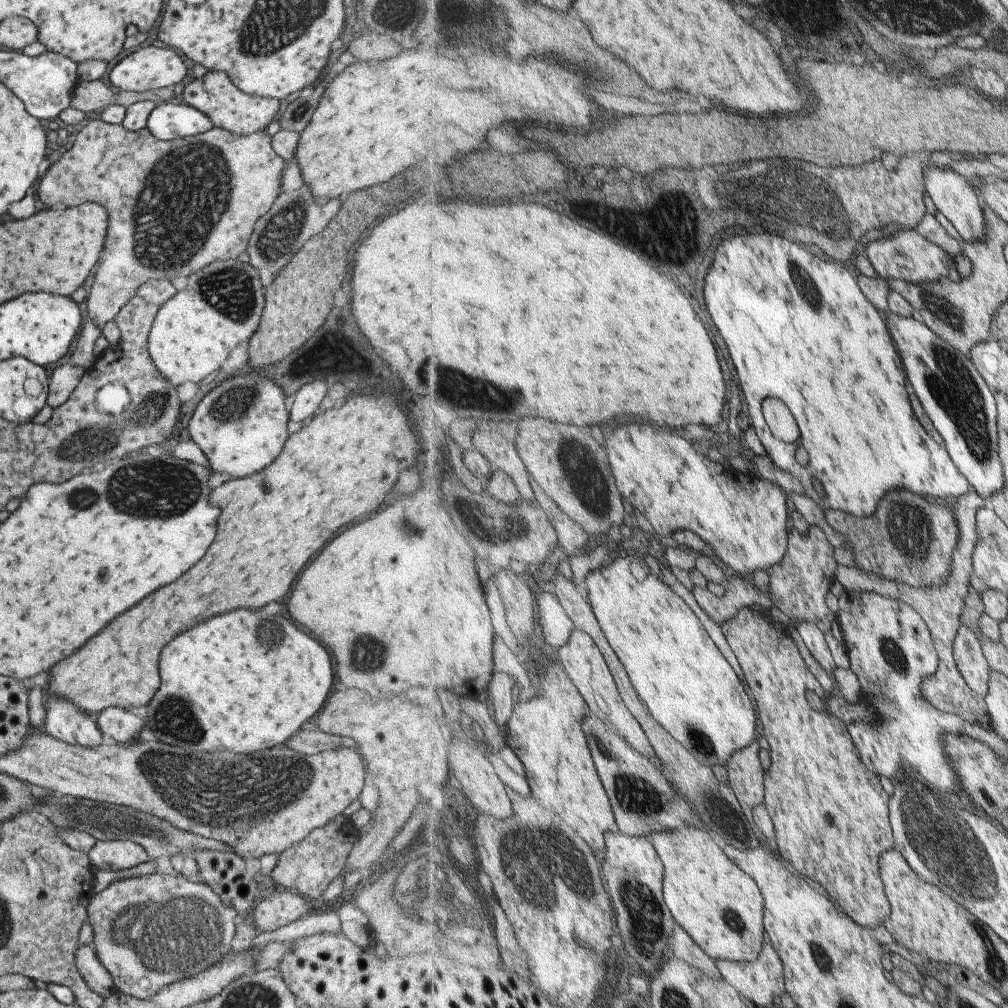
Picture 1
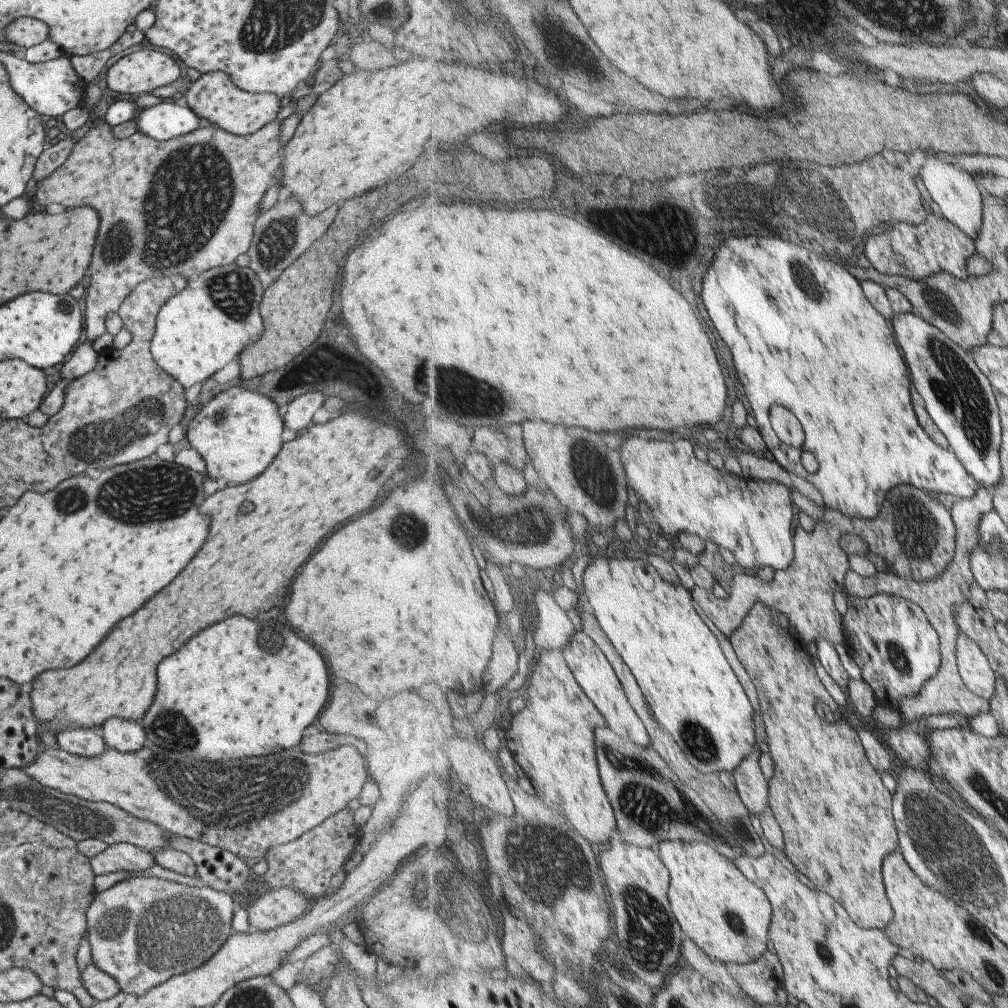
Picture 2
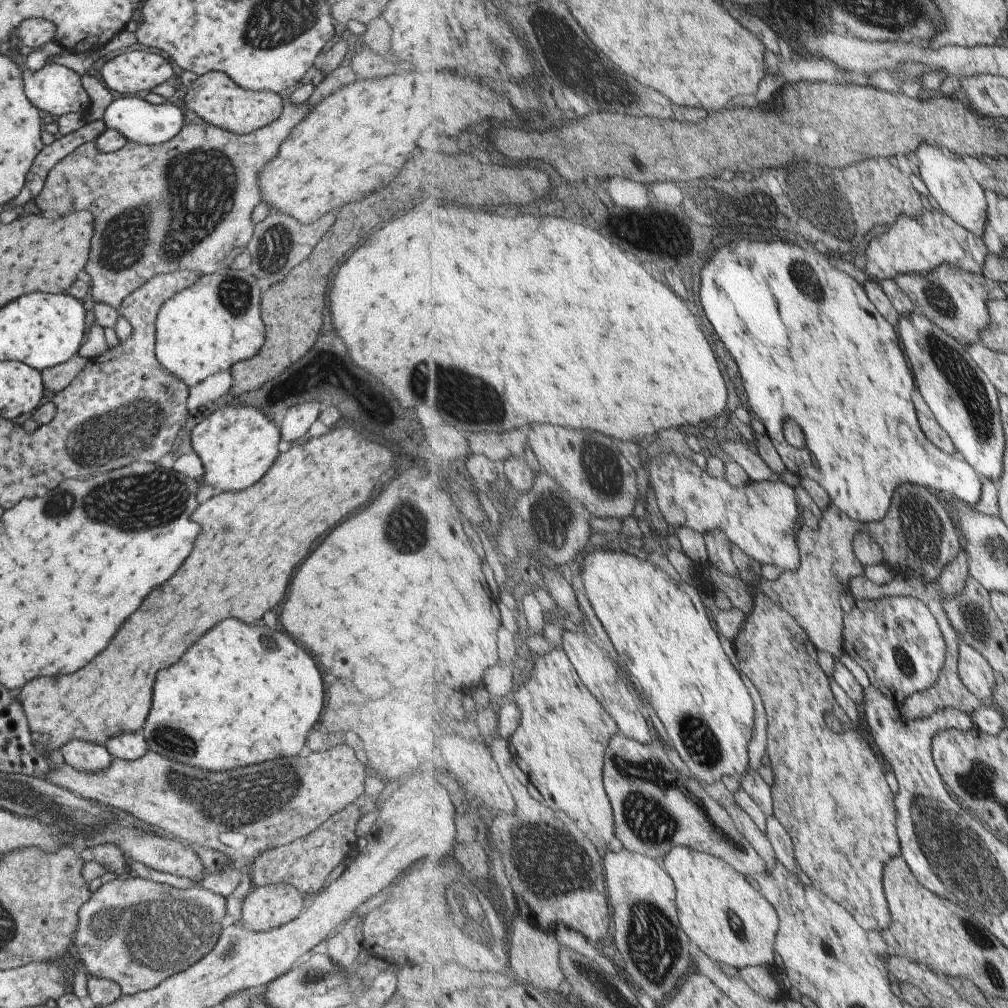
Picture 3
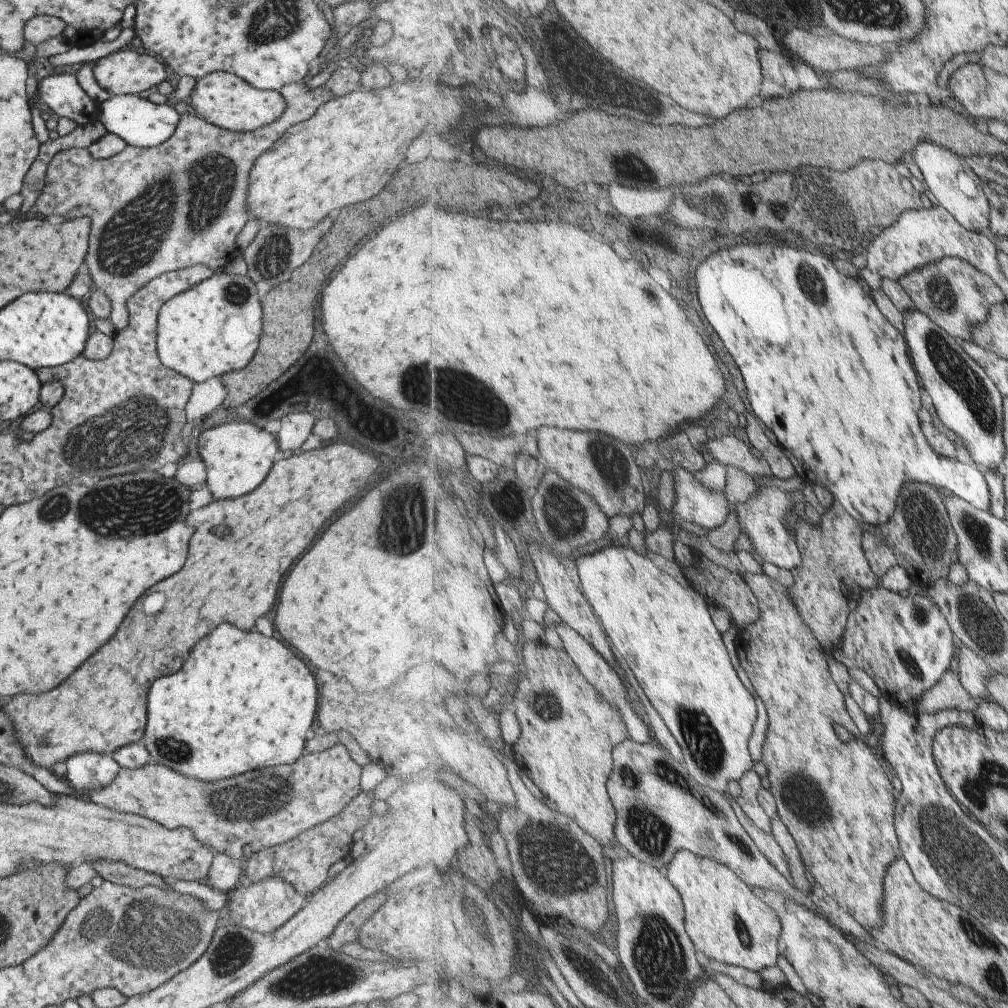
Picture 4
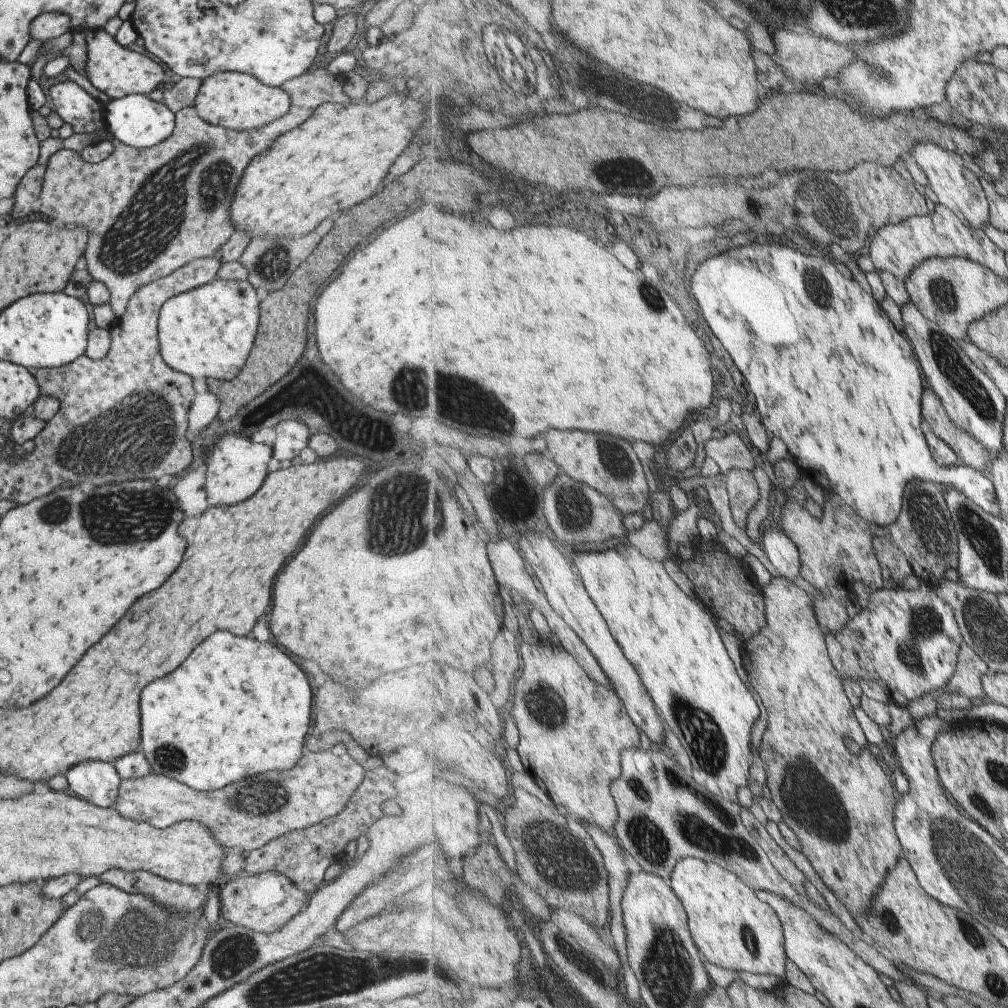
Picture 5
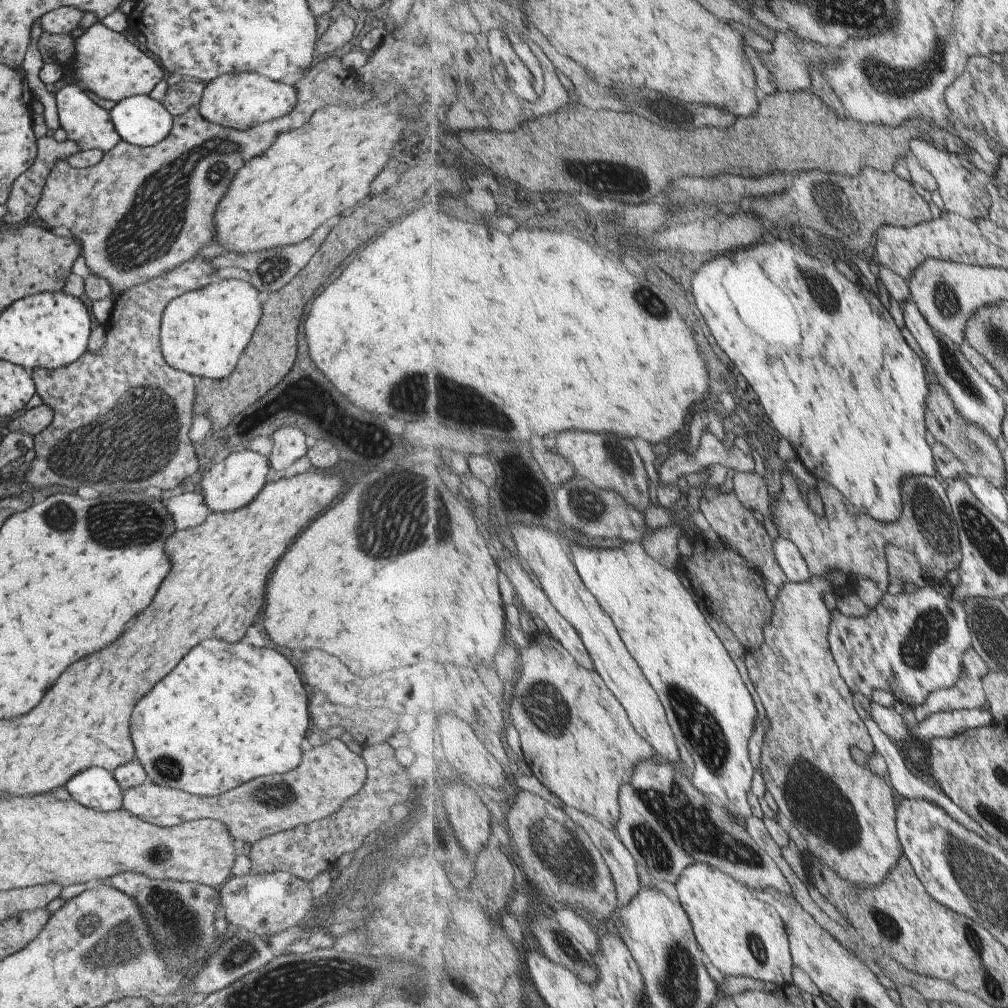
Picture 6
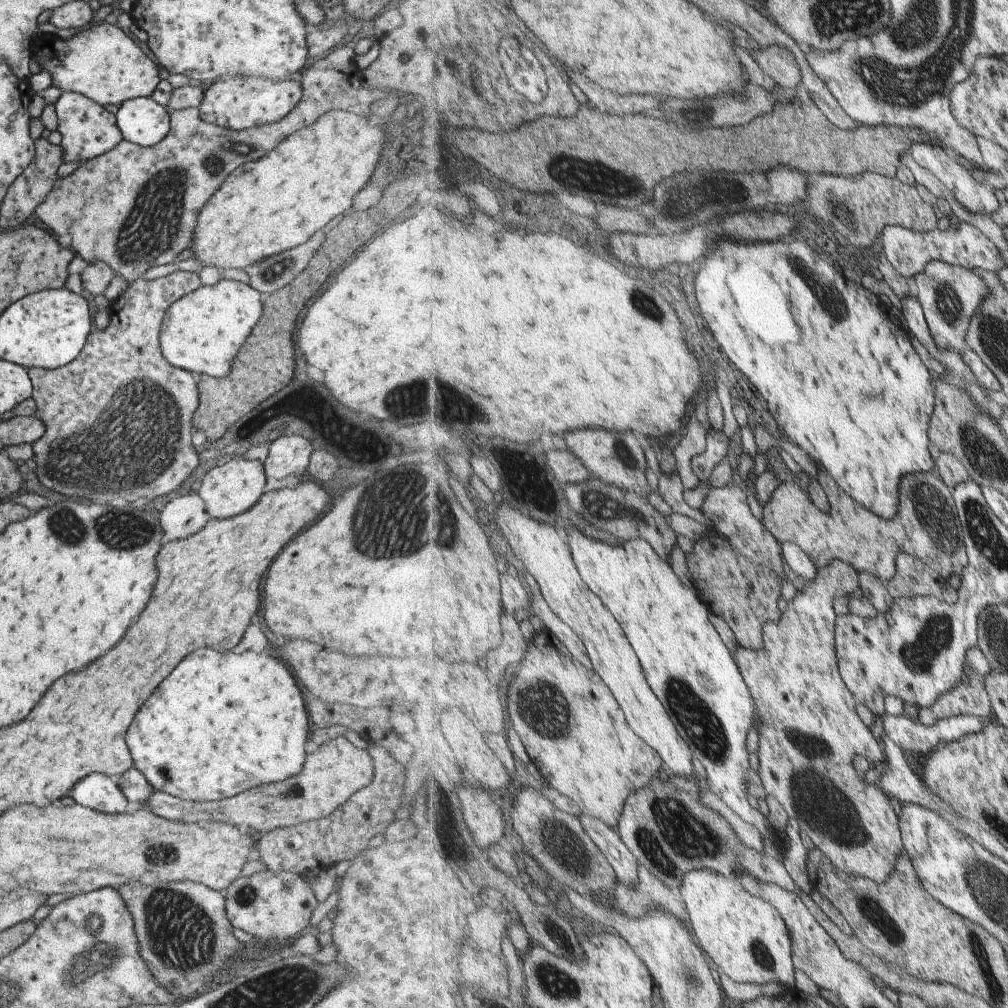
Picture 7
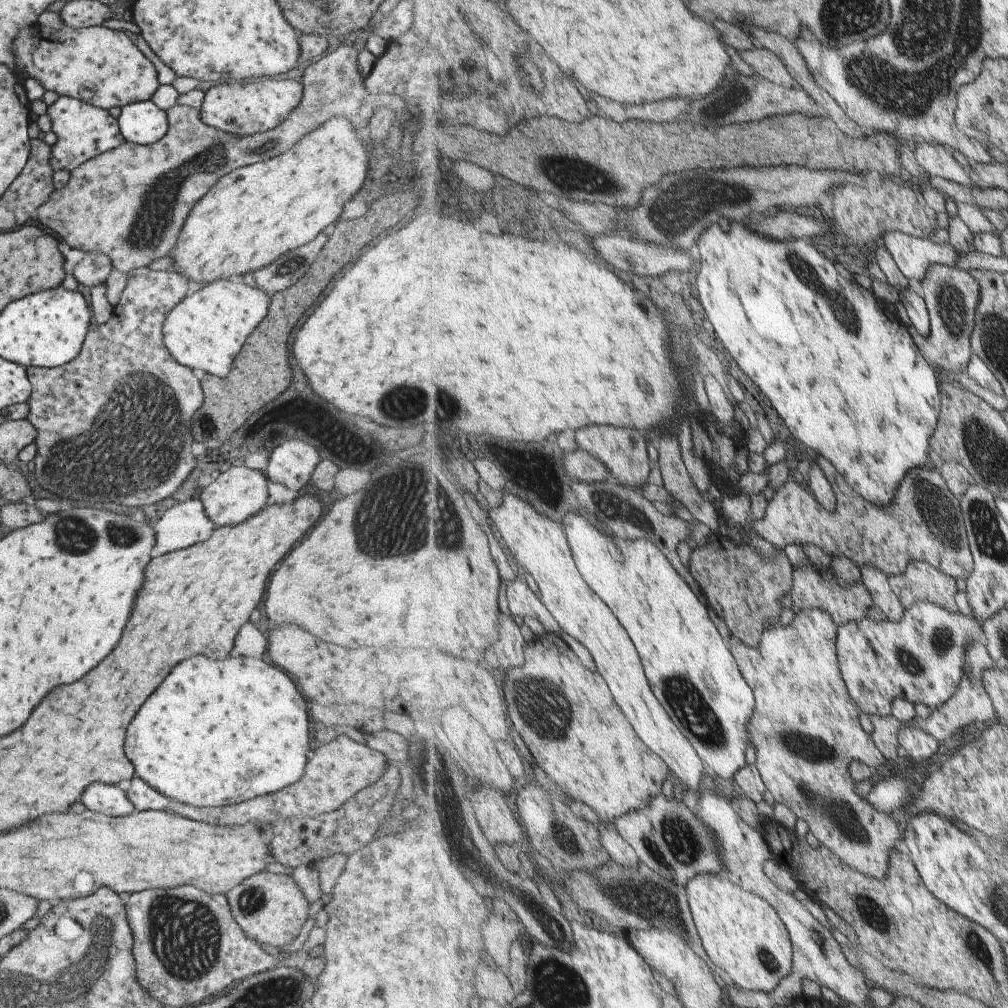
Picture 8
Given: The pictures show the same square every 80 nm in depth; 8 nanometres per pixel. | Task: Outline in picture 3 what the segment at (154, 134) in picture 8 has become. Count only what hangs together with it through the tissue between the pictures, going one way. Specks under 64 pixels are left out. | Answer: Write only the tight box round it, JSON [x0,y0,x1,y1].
[101,96,183,145]

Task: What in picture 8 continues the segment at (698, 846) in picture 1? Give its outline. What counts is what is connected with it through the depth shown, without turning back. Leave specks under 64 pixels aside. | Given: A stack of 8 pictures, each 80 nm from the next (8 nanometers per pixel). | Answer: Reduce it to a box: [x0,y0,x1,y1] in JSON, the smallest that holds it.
[686,873,794,993]

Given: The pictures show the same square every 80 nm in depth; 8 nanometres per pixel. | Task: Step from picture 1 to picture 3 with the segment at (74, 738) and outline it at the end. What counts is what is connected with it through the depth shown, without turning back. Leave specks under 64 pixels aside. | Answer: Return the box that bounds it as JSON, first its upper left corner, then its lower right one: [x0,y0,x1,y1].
[59,739,112,773]

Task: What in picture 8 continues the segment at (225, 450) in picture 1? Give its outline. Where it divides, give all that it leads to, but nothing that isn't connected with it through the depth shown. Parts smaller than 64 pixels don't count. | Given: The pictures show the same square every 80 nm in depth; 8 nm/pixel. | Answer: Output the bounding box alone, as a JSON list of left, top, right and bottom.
[199,465,268,527]

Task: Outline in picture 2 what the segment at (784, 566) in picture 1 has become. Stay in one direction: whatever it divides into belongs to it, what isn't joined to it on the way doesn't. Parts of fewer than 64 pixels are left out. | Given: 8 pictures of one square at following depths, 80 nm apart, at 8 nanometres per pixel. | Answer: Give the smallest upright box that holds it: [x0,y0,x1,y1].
[692,521,852,645]

